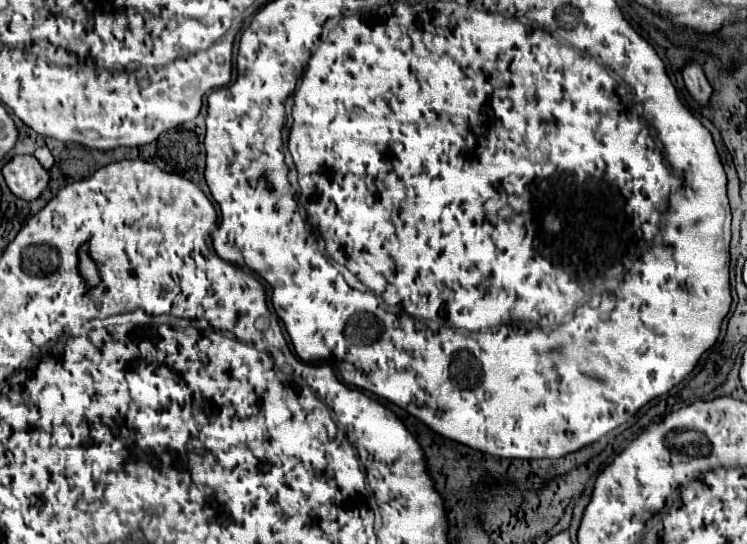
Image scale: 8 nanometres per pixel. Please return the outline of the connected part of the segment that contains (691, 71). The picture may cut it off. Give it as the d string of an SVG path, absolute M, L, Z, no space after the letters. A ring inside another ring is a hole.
M696 62L686 64L684 70L682 70L682 78L684 78L684 84L690 90L692 98L698 100L698 102L702 102L702 104L706 104L708 98L710 98L710 94L712 94L712 88L710 88L710 84L708 84L708 80L706 80L700 64L696 64Z

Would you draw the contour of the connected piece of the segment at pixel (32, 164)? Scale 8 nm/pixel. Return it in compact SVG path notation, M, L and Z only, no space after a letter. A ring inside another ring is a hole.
M14 156L2 168L4 180L12 194L22 200L36 200L48 188L50 172L34 156Z

